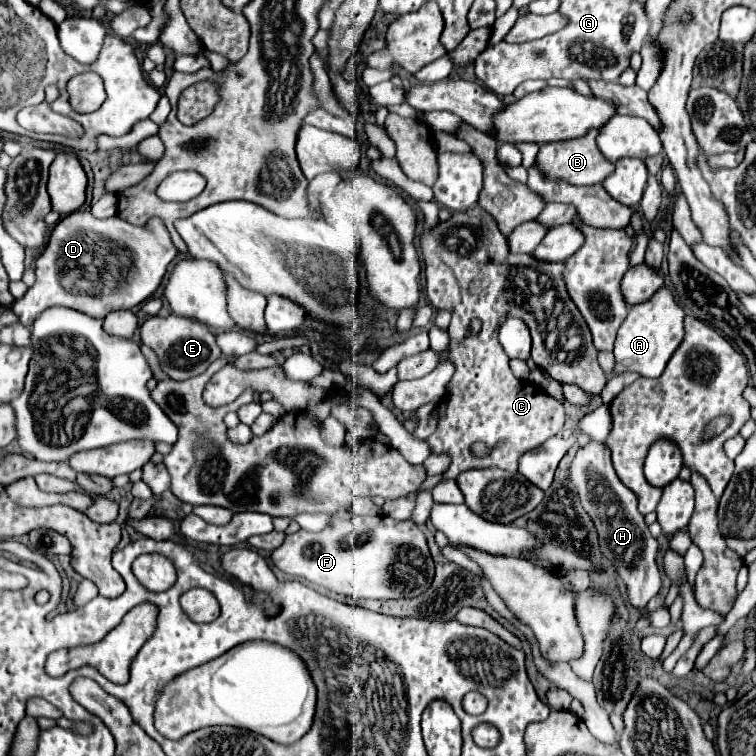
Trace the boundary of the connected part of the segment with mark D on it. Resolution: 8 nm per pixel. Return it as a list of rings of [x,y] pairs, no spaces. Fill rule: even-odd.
[[[81,208],[55,226],[47,248],[35,262],[37,282],[23,298],[11,304],[11,310],[27,328],[51,306],[65,306],[91,318],[105,318],[113,310],[133,308],[147,300],[161,284],[175,256],[177,248],[171,244],[171,236],[159,218],[151,218],[139,228],[119,216],[99,220],[87,208]],[[111,264],[117,266],[115,274]]]

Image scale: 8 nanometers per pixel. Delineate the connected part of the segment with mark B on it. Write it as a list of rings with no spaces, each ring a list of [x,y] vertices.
[[[589,130],[585,136],[573,138],[571,142],[553,142],[551,146],[541,146],[535,162],[539,172],[545,174],[545,178],[563,180],[573,186],[591,186],[603,182],[611,174],[611,170],[615,170],[615,166],[607,162],[603,154],[599,154],[599,148],[595,146],[595,134],[597,130]]]

